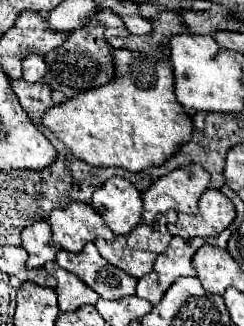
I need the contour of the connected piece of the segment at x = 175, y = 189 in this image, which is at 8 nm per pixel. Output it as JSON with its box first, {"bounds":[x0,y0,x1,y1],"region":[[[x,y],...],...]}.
{"bounds":[143,164,209,224],"region":[[[197,164],[169,172],[143,194],[145,224],[153,224],[155,218],[159,214],[165,214],[167,210],[197,214],[197,202],[207,188],[209,172],[205,172]]]}

